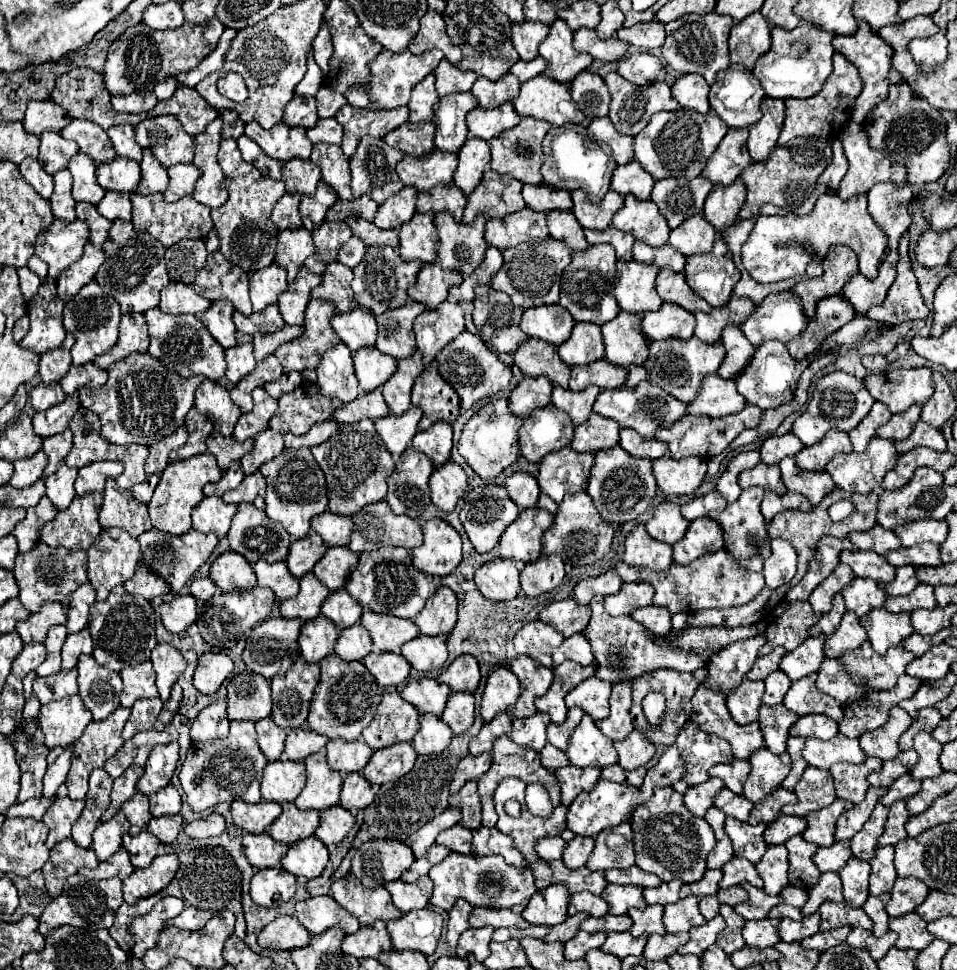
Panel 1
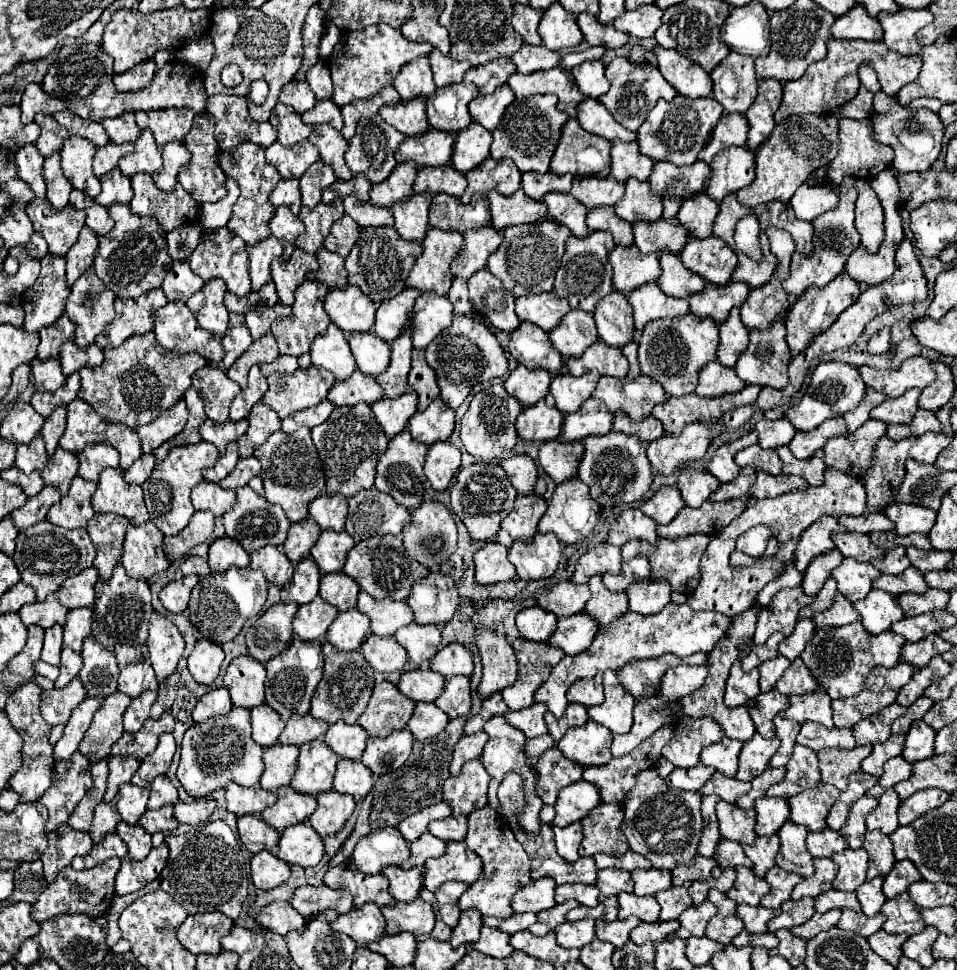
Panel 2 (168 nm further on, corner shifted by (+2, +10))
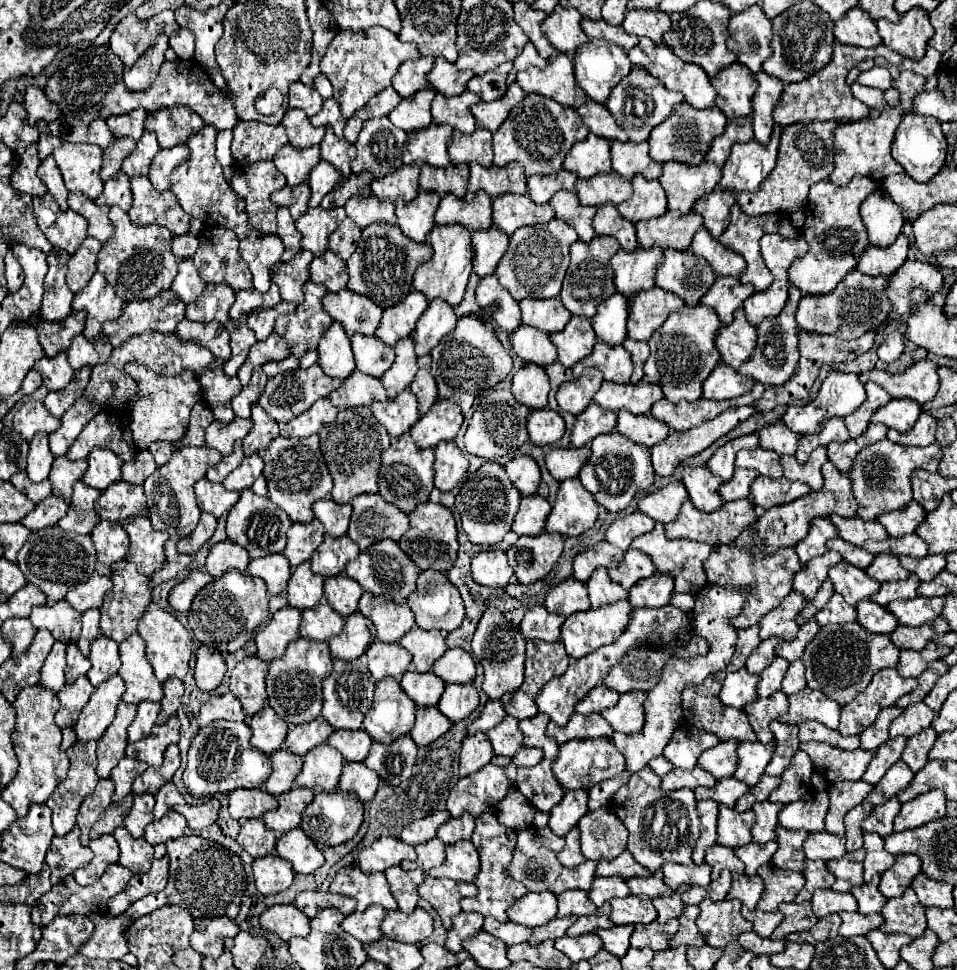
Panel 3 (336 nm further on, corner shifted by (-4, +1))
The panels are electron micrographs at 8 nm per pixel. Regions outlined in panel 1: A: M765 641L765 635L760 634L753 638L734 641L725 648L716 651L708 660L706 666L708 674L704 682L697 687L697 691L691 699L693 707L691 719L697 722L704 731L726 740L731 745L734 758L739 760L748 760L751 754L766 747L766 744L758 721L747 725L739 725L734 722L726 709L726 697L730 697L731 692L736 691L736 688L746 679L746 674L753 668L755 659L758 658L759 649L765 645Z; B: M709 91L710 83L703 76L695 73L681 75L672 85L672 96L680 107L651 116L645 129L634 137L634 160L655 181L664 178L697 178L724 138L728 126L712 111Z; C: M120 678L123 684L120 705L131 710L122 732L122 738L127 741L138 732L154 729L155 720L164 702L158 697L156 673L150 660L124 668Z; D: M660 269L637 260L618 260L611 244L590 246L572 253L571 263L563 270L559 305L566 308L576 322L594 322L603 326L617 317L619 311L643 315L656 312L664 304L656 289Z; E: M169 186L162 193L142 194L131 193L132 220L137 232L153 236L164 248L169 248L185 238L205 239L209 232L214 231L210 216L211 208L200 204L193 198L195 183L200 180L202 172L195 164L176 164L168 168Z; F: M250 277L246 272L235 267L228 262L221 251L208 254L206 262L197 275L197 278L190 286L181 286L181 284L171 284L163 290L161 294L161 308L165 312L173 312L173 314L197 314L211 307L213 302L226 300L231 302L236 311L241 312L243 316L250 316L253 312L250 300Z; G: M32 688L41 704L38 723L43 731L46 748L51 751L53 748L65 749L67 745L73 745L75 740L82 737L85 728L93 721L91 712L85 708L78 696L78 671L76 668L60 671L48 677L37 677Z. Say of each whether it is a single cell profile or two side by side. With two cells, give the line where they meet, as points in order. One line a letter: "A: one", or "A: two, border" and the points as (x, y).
A: two, border (702, 684), (714, 691), (725, 697)
B: two, border (680, 107), (694, 109), (701, 113), (712, 111)
C: two, border (157, 697), (141, 697), (130, 708)
D: two, border (618, 260), (615, 263), (615, 282), (612, 293), (620, 310)
E: two, border (162, 192), (162, 196), (169, 202), (177, 201), (185, 195), (191, 195)
F: two, border (190, 286), (201, 295), (212, 302)
G: two, border (77, 695), (68, 695), (41, 705)

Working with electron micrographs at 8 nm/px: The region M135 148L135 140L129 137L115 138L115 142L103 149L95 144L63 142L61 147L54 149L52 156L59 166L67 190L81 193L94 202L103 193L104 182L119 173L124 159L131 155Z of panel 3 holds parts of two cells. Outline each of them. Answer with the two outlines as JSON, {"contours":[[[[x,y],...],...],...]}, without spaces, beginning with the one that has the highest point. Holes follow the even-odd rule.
{"contours":[[[[129,137],[115,138],[115,142],[111,143],[109,147],[103,148],[100,170],[102,181],[113,179],[119,173],[124,159],[131,155],[135,148],[135,140]]],[[[63,142],[52,156],[59,166],[65,187],[81,193],[93,202],[101,196],[104,181],[100,178],[102,152],[99,146],[88,143]]]]}

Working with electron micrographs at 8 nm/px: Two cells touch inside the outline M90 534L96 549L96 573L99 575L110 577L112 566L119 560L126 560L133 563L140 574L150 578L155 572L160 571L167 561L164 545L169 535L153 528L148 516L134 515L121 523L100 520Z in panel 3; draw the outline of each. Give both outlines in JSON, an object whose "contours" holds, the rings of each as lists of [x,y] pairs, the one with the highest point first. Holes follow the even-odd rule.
{"contours":[[[[131,516],[130,519],[123,520],[121,526],[130,539],[126,561],[133,563],[139,573],[147,578],[160,571],[167,561],[164,545],[168,533],[153,528],[148,516]]],[[[98,521],[91,533],[96,549],[96,573],[111,576],[112,566],[119,560],[126,560],[130,539],[121,523]]]]}

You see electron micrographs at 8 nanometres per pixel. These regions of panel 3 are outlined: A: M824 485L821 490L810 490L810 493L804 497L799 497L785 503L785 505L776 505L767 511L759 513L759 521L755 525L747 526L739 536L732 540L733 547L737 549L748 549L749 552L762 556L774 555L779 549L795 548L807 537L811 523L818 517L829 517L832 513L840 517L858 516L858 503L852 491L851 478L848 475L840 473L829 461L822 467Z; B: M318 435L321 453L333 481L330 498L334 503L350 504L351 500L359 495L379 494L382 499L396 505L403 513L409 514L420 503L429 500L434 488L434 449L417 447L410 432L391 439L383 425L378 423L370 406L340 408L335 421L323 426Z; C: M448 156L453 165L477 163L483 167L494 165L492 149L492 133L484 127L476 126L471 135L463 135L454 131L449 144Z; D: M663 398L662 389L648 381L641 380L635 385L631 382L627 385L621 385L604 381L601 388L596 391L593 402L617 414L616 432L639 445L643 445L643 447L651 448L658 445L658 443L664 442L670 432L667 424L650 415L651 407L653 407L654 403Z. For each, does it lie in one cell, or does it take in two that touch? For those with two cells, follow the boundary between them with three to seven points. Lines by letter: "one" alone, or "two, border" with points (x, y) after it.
A: one
B: two, border (391, 439), (389, 446), (381, 454), (377, 475), (378, 493)
C: one
D: two, border (617, 414), (621, 408), (635, 414), (649, 414)

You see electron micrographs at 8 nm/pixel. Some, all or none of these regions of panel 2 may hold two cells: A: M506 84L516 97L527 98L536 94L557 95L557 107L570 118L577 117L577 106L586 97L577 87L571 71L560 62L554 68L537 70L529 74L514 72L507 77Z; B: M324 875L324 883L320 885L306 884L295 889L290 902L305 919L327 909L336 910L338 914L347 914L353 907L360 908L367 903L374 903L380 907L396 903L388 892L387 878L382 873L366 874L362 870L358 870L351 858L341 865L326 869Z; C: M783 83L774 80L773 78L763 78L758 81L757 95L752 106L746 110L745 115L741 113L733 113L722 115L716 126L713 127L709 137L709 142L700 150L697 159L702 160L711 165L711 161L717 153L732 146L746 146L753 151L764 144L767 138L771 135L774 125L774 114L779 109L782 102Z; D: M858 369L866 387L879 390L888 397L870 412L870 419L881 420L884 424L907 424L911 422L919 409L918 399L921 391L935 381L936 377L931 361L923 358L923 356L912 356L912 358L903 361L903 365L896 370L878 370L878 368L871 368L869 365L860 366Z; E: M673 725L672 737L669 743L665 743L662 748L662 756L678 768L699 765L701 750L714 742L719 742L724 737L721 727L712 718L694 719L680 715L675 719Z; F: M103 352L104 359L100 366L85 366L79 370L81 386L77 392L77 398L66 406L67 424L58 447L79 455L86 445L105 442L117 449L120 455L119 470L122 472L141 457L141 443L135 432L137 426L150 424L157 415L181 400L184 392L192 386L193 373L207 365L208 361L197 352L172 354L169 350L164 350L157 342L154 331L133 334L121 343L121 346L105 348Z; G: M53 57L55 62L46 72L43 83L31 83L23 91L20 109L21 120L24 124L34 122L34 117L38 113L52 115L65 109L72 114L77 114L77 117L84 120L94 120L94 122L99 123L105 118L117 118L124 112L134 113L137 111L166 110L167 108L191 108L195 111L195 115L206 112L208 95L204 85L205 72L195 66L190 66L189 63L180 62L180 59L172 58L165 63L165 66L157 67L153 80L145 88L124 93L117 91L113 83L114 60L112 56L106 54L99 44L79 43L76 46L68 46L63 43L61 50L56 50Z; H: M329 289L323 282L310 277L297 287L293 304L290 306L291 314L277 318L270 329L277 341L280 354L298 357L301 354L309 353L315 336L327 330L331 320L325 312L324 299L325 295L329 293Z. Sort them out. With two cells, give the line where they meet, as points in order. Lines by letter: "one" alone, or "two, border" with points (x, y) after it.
A: one
B: two, border (324, 884), (334, 888), (346, 889), (351, 895), (354, 906)
C: two, border (744, 115), (748, 126), (746, 145)
D: two, border (920, 391), (917, 388), (910, 388), (896, 397), (888, 397)
E: one
F: two, border (77, 398), (86, 401), (104, 419), (120, 421), (134, 429)
G: two, border (41, 84), (41, 88), (44, 91), (51, 97), (60, 100), (66, 108)
H: one

